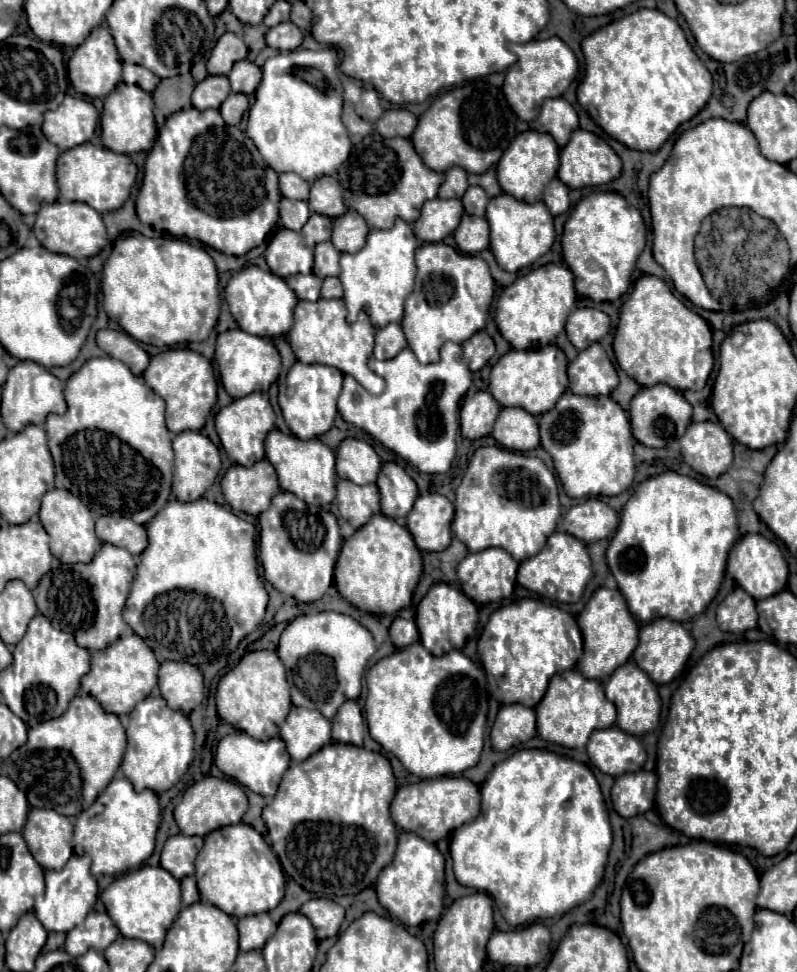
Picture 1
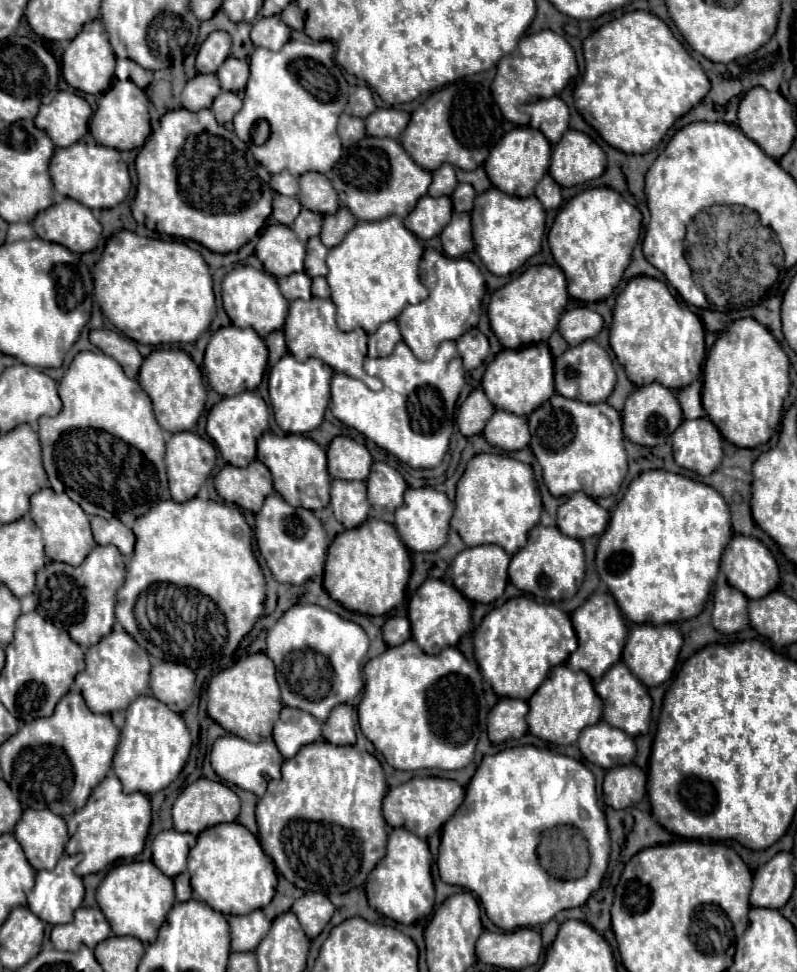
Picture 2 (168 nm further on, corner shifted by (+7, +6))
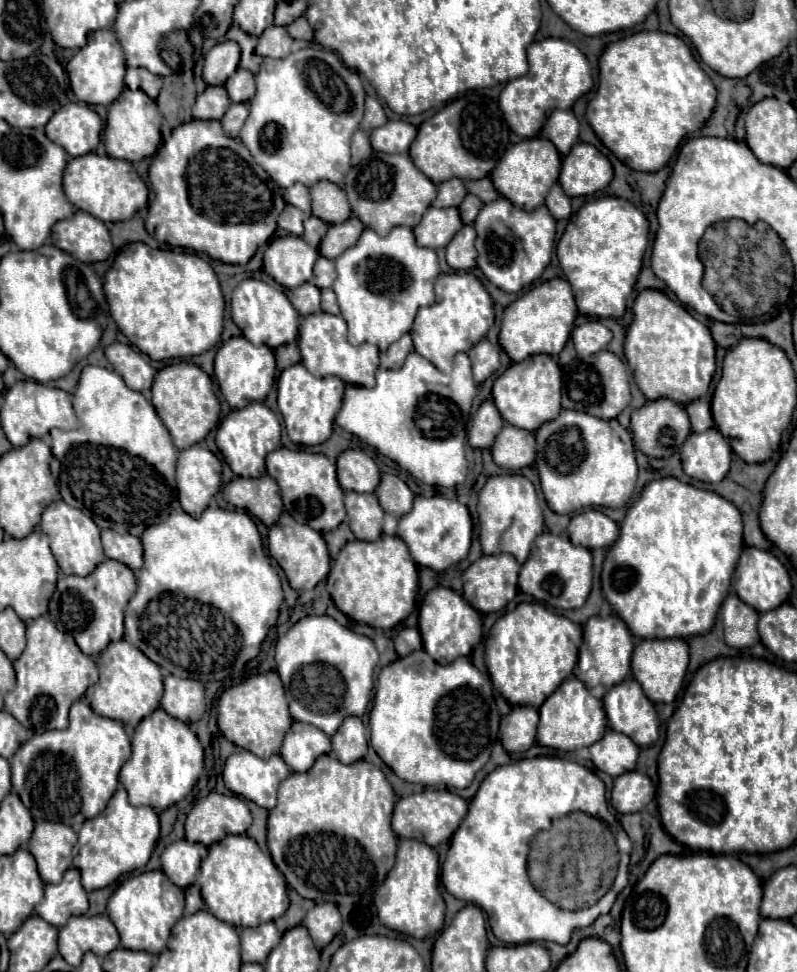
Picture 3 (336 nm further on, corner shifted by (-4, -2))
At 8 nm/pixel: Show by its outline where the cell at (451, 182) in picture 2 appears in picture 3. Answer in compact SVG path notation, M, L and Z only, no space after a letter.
M448 179L438 185L438 197L432 201L432 207L458 207L464 197L464 183L460 179Z

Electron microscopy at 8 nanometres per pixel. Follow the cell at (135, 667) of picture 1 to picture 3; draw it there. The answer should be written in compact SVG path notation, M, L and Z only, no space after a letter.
M120 639L108 645L108 649L96 657L96 665L100 671L100 681L86 691L86 699L102 717L134 725L160 707L163 694L160 667L152 665L152 661L148 661L148 657L144 657L144 653L140 653L140 649L136 649L132 643Z

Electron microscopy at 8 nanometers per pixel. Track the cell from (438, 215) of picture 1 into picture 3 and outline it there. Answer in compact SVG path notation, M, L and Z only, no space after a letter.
M428 207L422 221L414 227L414 237L420 247L446 247L448 241L464 227L458 209Z

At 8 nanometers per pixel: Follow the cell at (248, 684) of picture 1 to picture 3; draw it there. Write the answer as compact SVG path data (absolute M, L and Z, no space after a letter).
M276 671L254 675L222 693L218 699L218 729L236 747L242 747L260 759L268 759L280 751L284 733L290 729L292 717L288 713L288 701L284 687Z

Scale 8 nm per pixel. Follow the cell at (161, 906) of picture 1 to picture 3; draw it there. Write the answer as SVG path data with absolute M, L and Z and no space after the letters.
M146 871L126 879L108 899L108 917L120 933L122 947L160 955L166 949L172 925L184 913L184 891L168 881L162 871Z

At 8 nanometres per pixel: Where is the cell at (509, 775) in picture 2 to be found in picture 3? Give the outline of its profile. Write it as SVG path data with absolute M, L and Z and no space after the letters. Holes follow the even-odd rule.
M558 757L520 759L496 767L480 783L464 821L450 841L446 863L442 865L442 885L456 899L480 907L488 915L492 933L504 943L522 945L532 941L554 941L558 945L568 945L576 929L590 927L596 917L606 915L612 909L618 893L628 883L632 843L618 819L610 813L604 793L604 783L590 769ZM572 811L584 811L604 819L612 829L620 851L620 867L614 887L596 905L580 911L554 907L532 887L526 873L530 839L540 829L550 829L552 819L564 817Z

